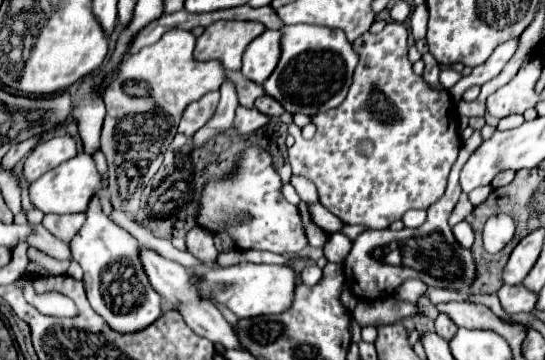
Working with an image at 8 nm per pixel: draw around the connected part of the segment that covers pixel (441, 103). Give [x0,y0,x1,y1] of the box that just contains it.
[288,22,462,228]

